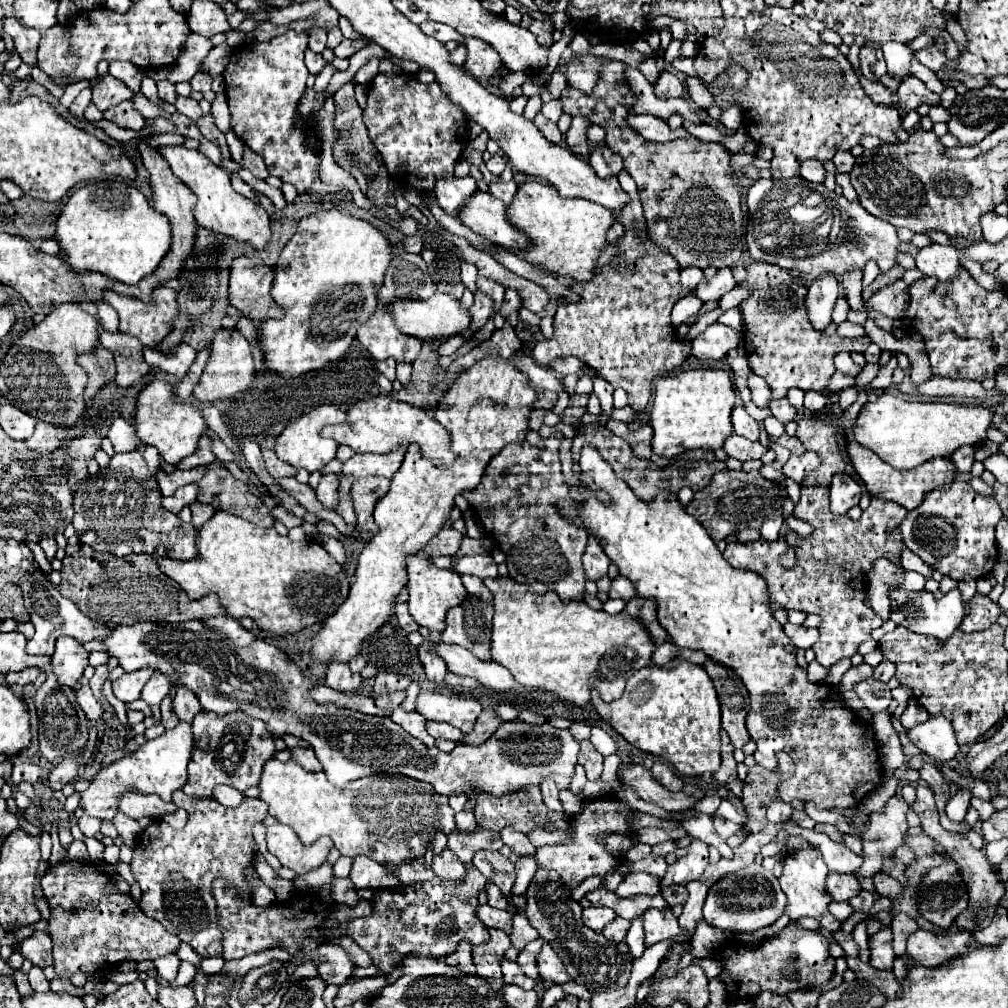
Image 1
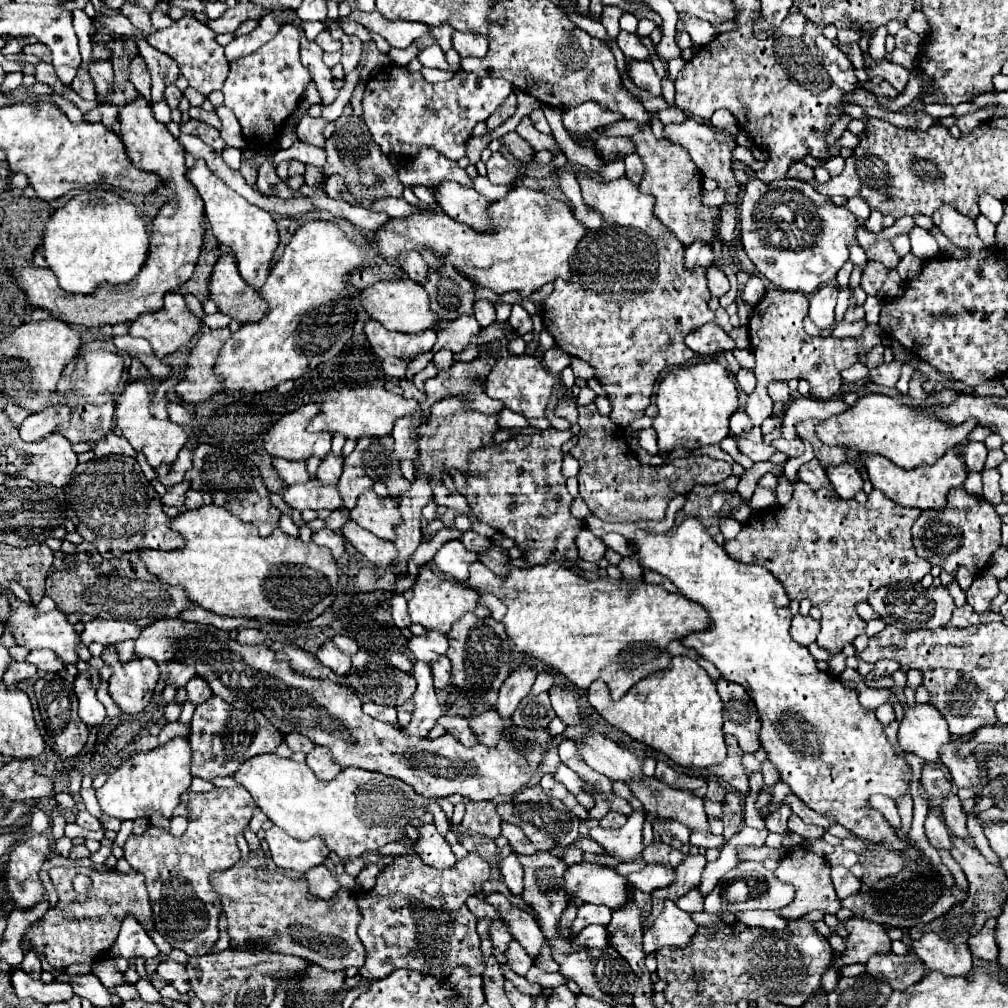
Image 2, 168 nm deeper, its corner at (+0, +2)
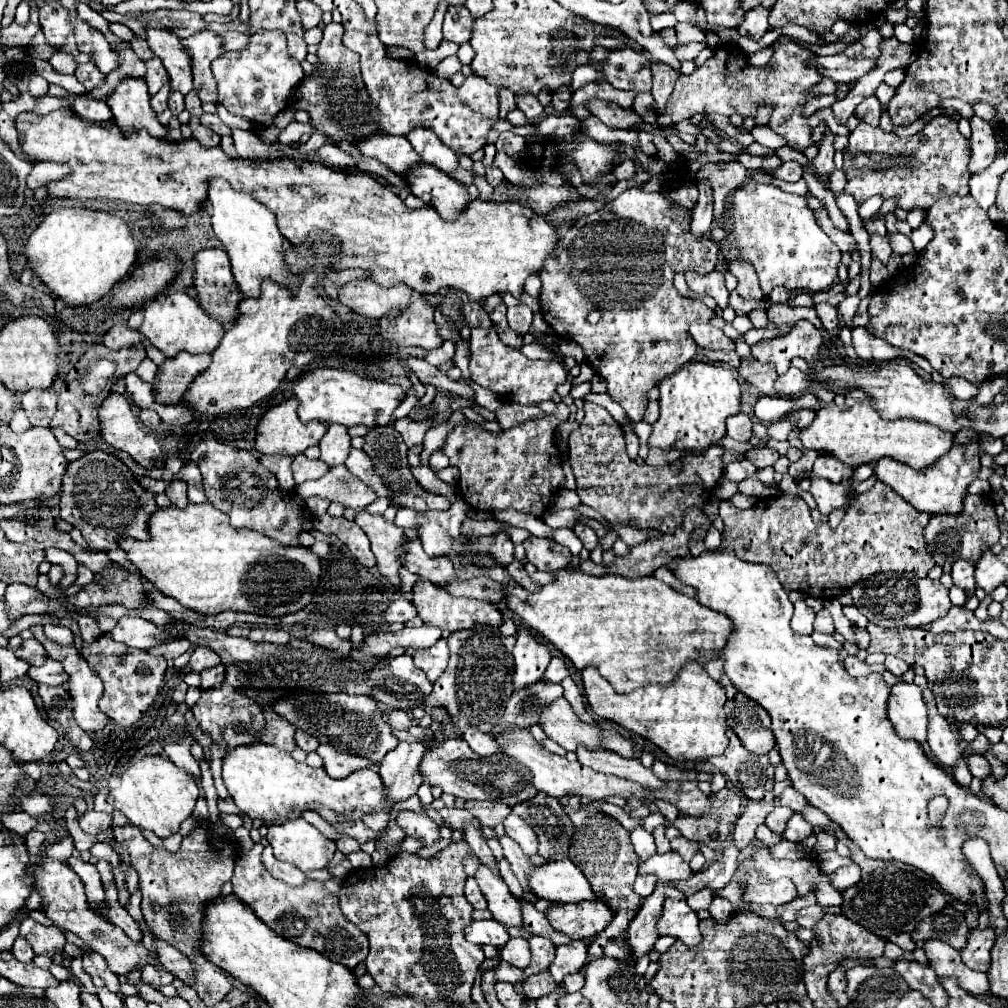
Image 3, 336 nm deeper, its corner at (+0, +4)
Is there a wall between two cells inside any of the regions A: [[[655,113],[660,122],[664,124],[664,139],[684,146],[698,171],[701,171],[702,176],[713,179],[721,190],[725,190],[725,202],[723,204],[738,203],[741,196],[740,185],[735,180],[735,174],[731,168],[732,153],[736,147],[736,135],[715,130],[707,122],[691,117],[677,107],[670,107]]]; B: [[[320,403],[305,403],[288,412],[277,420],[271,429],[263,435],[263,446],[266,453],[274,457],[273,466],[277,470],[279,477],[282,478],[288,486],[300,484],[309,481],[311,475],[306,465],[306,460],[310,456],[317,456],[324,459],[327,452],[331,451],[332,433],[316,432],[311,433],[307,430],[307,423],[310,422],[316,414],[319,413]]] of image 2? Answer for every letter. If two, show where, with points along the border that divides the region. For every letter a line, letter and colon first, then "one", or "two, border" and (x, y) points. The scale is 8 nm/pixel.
A: two, border (691, 117), (681, 123), (670, 122), (664, 126)
B: two, border (274, 458), (303, 459), (305, 461)

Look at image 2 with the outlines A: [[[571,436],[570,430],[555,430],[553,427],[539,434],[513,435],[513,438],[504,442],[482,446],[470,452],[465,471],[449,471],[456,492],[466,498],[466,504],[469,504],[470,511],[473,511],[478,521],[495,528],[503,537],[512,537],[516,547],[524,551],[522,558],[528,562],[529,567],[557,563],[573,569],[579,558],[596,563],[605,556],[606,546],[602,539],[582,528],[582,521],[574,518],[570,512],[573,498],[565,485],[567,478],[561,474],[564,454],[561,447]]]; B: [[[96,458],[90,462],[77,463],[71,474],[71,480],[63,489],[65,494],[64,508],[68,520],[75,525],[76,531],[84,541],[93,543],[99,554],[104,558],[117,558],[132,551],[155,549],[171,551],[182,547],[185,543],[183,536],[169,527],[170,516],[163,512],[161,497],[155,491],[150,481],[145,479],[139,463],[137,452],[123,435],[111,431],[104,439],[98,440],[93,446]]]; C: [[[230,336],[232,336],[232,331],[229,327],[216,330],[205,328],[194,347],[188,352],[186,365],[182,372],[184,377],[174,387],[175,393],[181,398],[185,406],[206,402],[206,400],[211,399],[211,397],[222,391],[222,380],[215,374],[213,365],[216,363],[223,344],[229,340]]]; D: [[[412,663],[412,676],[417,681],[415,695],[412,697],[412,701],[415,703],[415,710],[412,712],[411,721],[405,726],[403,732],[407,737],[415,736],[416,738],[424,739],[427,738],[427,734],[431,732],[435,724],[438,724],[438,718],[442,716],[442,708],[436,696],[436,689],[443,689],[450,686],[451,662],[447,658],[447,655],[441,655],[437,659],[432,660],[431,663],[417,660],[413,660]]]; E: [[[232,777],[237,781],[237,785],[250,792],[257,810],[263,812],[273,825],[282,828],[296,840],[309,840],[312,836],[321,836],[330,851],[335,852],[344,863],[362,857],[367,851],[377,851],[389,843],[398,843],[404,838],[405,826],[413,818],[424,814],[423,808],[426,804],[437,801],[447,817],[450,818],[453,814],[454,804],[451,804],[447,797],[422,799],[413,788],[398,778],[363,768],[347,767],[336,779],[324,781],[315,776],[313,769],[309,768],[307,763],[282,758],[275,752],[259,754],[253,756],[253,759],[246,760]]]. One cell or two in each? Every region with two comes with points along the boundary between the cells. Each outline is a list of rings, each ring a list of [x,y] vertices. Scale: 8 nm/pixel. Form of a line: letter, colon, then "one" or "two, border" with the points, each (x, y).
A: two, border (584, 529), (573, 540), (579, 557)
B: two, border (96, 457), (117, 453), (135, 459)
C: one
D: two, border (430, 663), (432, 683), (436, 688)
E: one

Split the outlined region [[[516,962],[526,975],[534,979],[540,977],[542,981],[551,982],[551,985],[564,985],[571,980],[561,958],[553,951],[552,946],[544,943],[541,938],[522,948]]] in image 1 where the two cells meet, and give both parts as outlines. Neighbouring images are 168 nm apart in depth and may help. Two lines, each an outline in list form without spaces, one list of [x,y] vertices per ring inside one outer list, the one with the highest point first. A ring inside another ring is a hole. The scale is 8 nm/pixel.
[[[541,938],[529,942],[517,956],[516,962],[521,966],[521,970],[531,978],[537,979],[539,977],[539,969],[537,966],[537,958],[540,954],[541,948],[544,945],[544,940]]]
[[[544,943],[541,948],[537,958],[537,966],[541,980],[551,982],[551,985],[564,985],[571,980],[561,958],[557,956],[549,943]]]

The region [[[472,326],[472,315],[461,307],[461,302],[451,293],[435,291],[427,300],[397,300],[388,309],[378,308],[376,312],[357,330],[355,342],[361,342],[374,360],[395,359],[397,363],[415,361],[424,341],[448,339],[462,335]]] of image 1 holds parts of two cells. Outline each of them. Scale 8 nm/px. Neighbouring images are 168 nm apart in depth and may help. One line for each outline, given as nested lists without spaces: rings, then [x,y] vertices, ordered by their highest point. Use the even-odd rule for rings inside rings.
[[[435,291],[427,300],[397,300],[393,301],[388,310],[394,316],[397,329],[403,334],[420,338],[421,341],[433,339],[448,339],[451,336],[462,335],[472,326],[472,315],[469,310],[461,307],[461,302],[451,293]]]
[[[381,307],[358,328],[355,342],[361,342],[360,348],[377,362],[395,359],[397,363],[413,363],[423,343],[420,338],[400,332],[391,311]]]

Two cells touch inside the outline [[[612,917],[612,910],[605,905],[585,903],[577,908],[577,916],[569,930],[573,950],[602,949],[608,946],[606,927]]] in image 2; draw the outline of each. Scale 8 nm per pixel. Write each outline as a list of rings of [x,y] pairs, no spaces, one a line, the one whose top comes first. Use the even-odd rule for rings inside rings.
[[[585,903],[583,906],[577,908],[577,916],[569,930],[572,935],[577,935],[579,932],[584,931],[584,928],[588,928],[591,925],[606,926],[612,917],[612,910],[605,905]]]
[[[591,925],[577,935],[572,935],[570,939],[570,947],[573,950],[602,949],[605,946],[608,946],[606,926]]]

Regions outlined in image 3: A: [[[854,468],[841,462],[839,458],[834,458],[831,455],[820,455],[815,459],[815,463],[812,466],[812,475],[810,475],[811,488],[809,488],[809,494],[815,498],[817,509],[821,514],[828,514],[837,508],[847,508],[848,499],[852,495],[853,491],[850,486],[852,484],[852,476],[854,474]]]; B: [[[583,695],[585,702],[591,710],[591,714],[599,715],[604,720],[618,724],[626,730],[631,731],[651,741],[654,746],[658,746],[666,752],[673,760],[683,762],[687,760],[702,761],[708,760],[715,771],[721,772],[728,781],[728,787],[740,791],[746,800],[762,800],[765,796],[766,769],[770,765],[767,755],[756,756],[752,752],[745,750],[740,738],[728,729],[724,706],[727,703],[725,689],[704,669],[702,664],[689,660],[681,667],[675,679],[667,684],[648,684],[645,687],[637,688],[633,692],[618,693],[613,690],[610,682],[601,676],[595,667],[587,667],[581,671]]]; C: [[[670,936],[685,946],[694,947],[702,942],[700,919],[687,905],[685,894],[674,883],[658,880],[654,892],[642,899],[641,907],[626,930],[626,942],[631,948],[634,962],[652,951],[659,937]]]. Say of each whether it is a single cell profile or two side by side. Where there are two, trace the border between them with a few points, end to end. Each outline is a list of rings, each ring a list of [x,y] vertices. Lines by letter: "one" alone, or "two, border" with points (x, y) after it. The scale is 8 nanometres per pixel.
A: two, border (812, 475), (825, 477), (835, 483), (842, 482), (848, 478), (851, 479)
B: two, border (727, 728), (725, 730), (727, 736), (725, 749), (718, 755), (712, 755), (707, 759)
C: two, border (685, 900), (668, 897), (662, 903), (660, 916), (655, 923), (656, 932), (660, 936)

